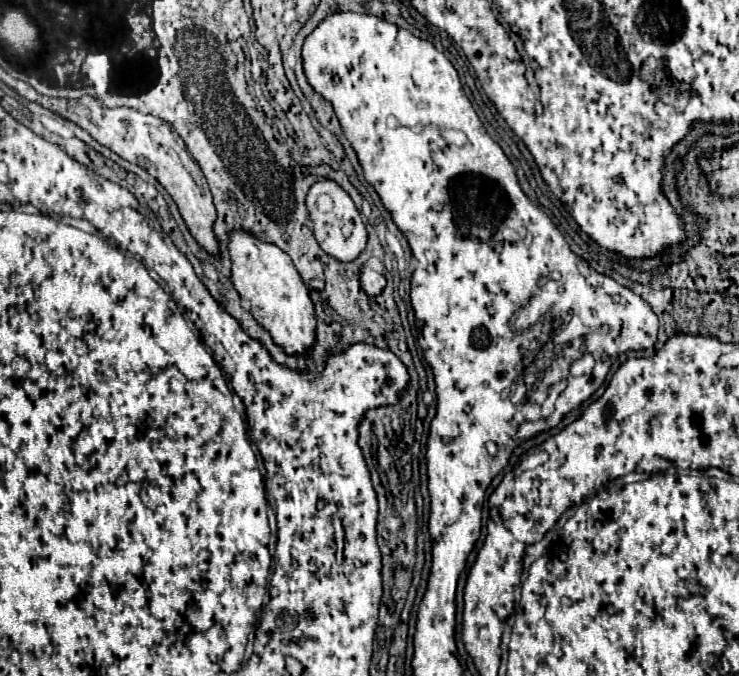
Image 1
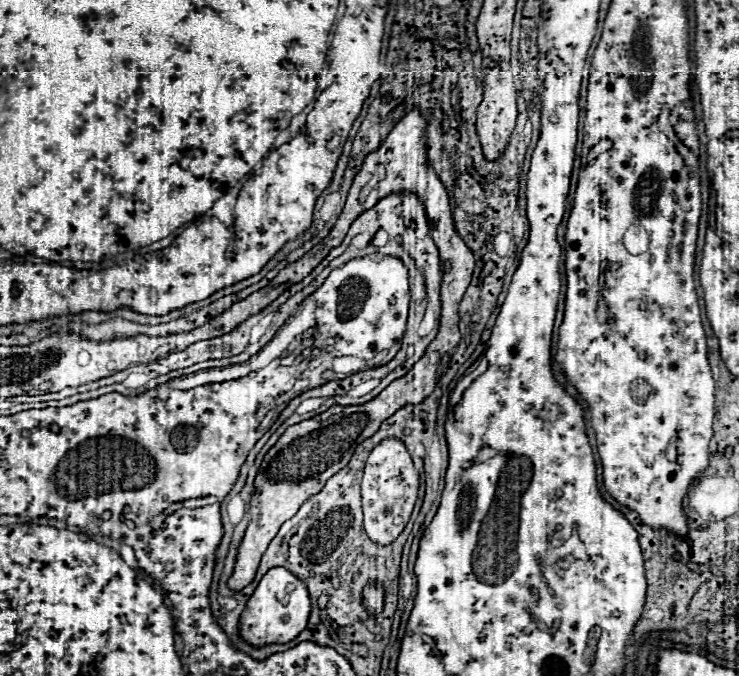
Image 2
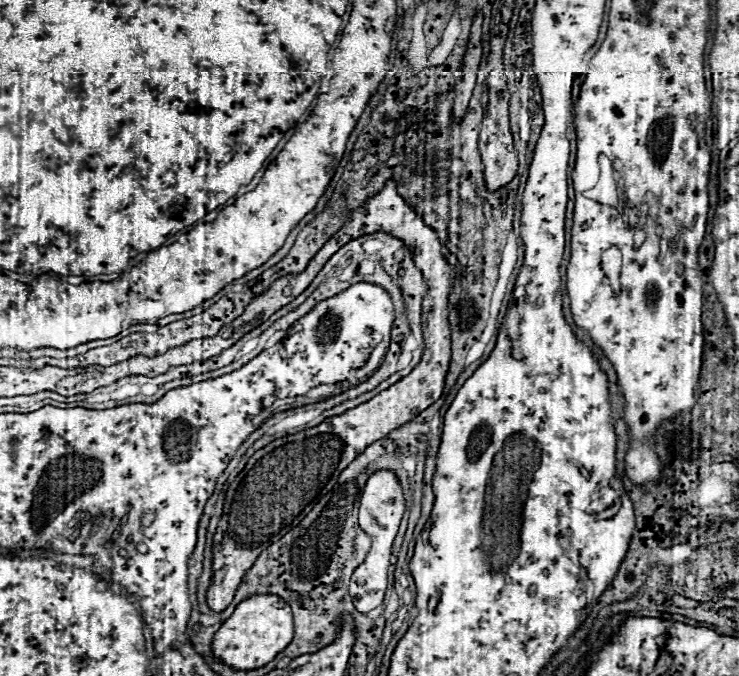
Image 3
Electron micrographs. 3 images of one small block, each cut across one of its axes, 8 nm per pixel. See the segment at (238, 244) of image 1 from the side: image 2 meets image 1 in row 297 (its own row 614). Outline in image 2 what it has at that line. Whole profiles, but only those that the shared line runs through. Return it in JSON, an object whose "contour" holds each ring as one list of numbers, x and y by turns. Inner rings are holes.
{"contour":[[270,568,260,584,256,586,254,594,248,598,246,608,240,616,240,636,250,646,266,646,266,644,282,644,294,640,302,630,306,630,308,616,310,616,310,598,308,588,300,582,294,574,286,568]]}

